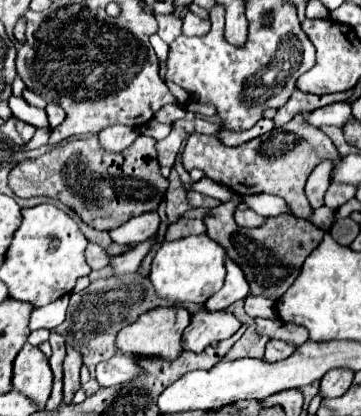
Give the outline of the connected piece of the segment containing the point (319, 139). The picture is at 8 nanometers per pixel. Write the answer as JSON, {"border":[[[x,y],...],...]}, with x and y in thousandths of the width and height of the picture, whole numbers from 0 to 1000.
{"border":[[[842,274],[809,284],[798,298],[759,308],[742,322],[726,322],[693,341],[676,341],[665,351],[626,351],[598,327],[565,327],[565,322],[526,322],[510,370],[504,370],[504,399],[526,413],[532,404],[560,409],[576,428],[626,442],[654,466],[759,466],[787,476],[798,500],[825,524],[859,524],[870,514],[870,500],[859,495],[842,442],[859,423],[859,413],[892,389],[892,385],[931,385],[942,370],[925,351],[925,341],[864,298],[848,298]]]}

